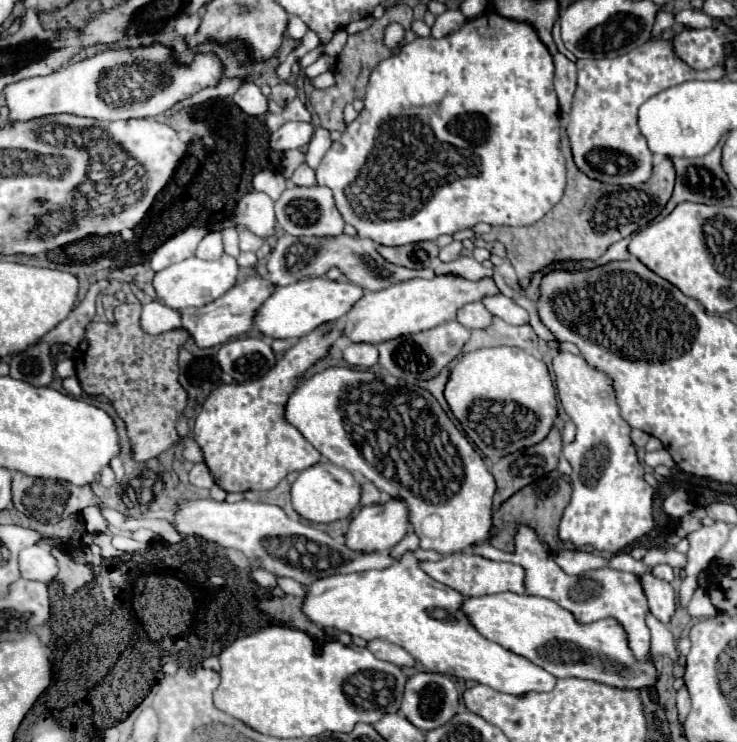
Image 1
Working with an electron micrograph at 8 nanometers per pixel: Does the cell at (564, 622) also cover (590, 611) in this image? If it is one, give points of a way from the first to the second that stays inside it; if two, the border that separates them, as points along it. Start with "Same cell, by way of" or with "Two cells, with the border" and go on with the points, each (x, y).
Two cells, with the border (550, 599), (560, 605), (562, 609), (572, 613), (576, 621), (580, 623), (590, 624), (611, 618), (616, 621)

